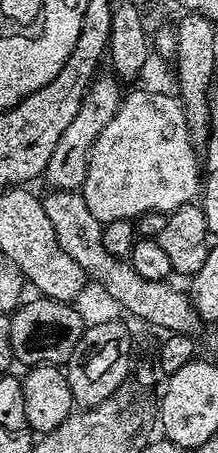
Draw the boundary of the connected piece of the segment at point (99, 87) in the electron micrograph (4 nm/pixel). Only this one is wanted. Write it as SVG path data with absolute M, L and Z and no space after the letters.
M111 74L98 75L84 94L83 102L80 103L79 113L75 114L74 121L67 129L63 130L58 145L51 153L50 161L47 162L43 173L43 180L54 191L78 191L86 180L87 166L89 165L90 150L102 132L103 127L111 122L121 107L123 99L122 85L117 78Z

